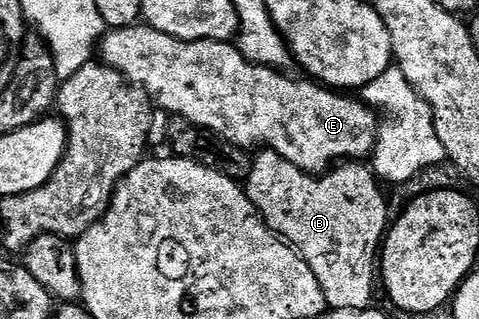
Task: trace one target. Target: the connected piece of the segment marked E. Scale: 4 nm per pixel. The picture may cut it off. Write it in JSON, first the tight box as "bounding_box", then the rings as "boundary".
{"bounding_box":[98,24,381,176],"boundary":[[[137,24],[124,30],[109,29],[98,47],[98,54],[103,65],[127,78],[133,86],[145,90],[153,103],[159,109],[168,111],[169,115],[190,120],[201,130],[213,130],[235,146],[256,146],[278,152],[282,160],[305,170],[307,174],[319,176],[333,164],[367,159],[376,147],[381,119],[377,111],[359,97],[337,92],[304,76],[287,78],[279,69],[251,62],[240,51],[239,45],[232,42],[187,42],[166,36],[153,26]]]}

